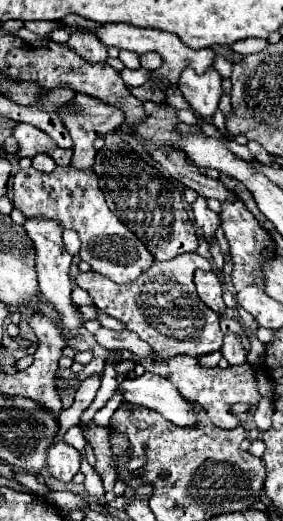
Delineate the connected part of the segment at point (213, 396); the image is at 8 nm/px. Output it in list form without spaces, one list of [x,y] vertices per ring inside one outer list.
[[[135,356],[135,362],[139,362],[147,372],[153,372],[153,374],[159,374],[159,376],[171,380],[189,402],[195,402],[201,408],[205,408],[209,420],[213,424],[221,426],[221,428],[239,426],[239,420],[229,410],[233,404],[247,402],[251,406],[257,406],[259,400],[261,400],[261,396],[257,392],[257,384],[255,384],[255,372],[249,364],[229,366],[225,370],[219,368],[219,366],[201,368],[201,364],[197,364],[197,360],[191,358],[191,356],[175,356],[175,358],[169,358],[169,360],[161,360],[161,362],[157,362],[157,360],[153,362],[149,358],[137,358]]]

